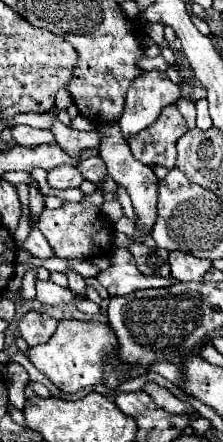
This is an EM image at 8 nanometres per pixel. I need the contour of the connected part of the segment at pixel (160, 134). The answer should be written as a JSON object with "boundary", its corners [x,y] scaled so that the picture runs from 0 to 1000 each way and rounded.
{"boundary":[[[789,238],[735,242],[682,287],[628,296],[583,319],[583,337],[646,373],[735,373],[753,382],[789,369],[789,319],[843,296],[825,265]]]}

